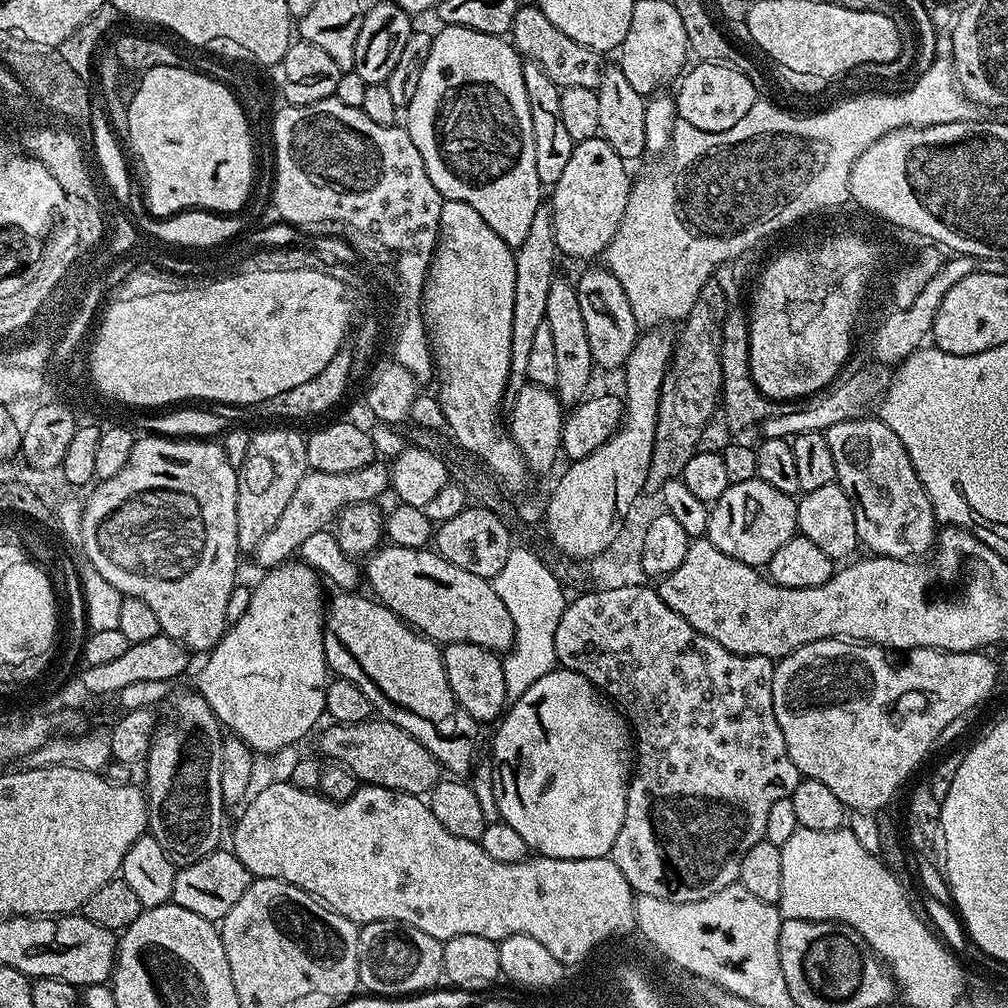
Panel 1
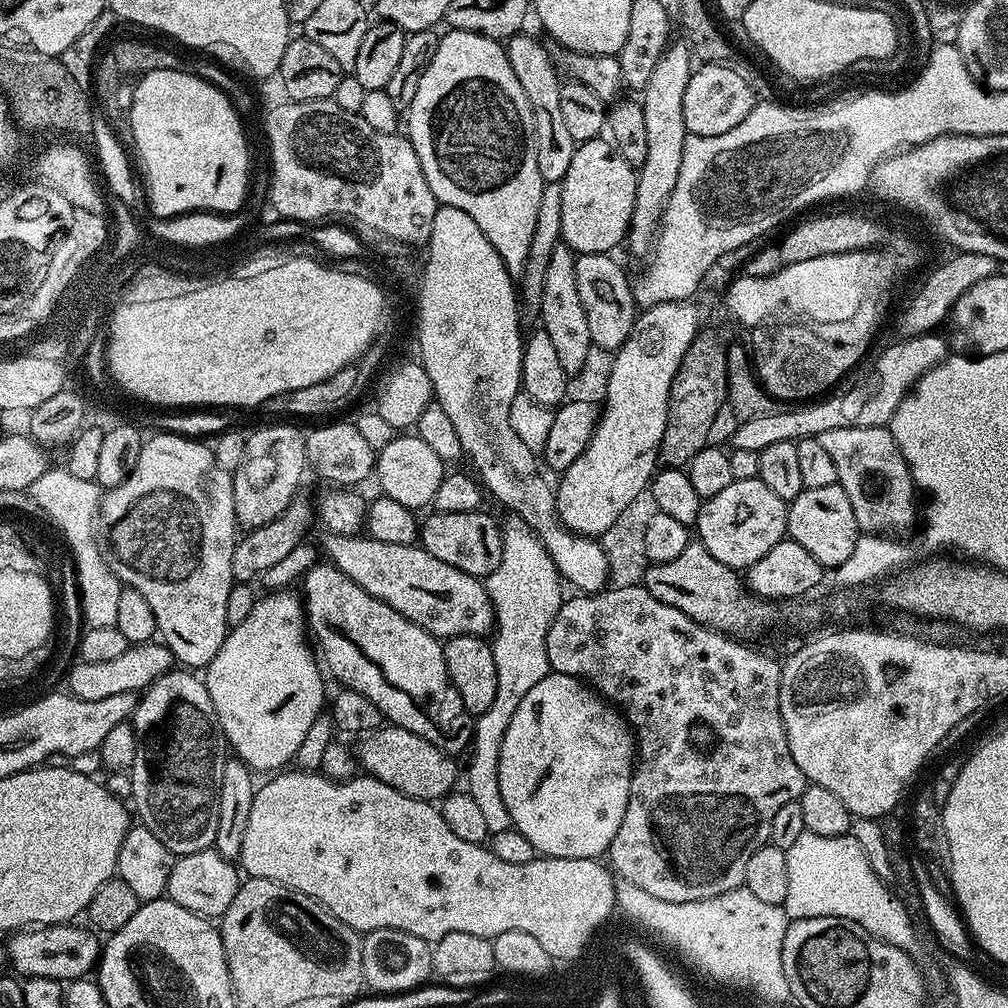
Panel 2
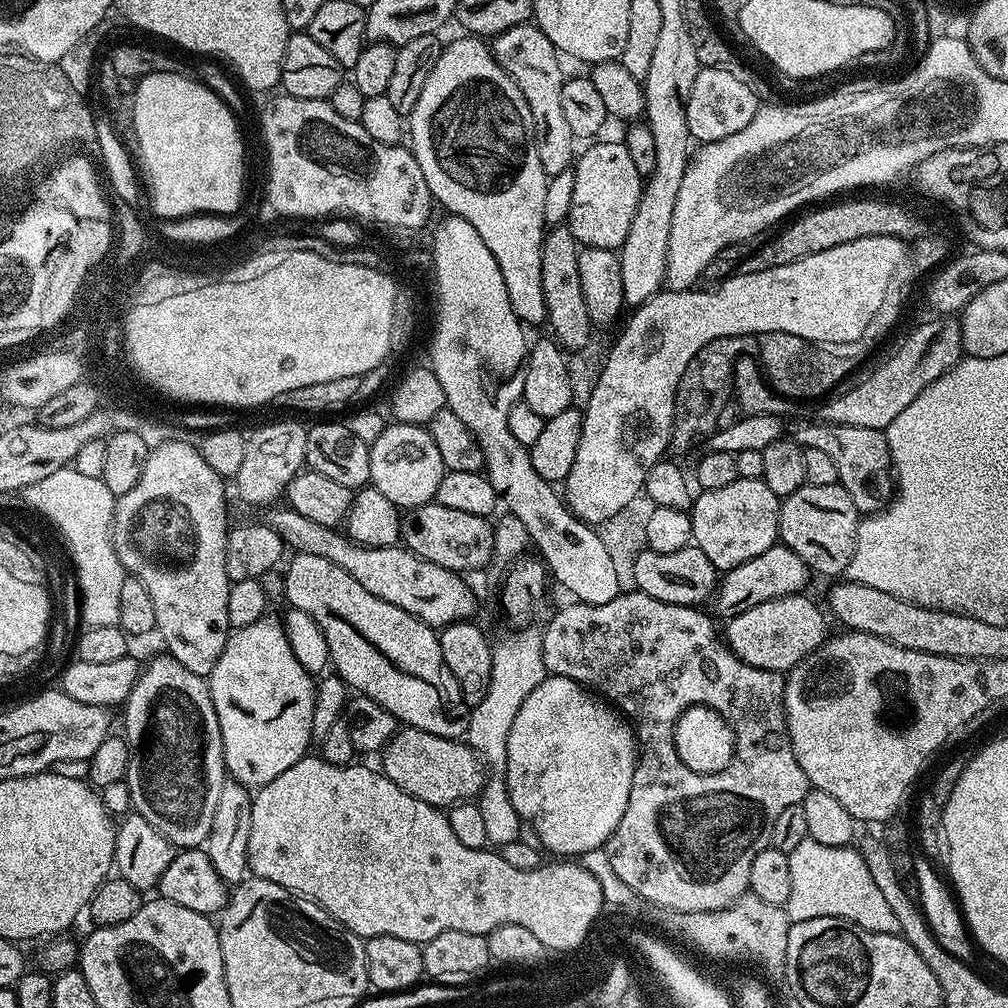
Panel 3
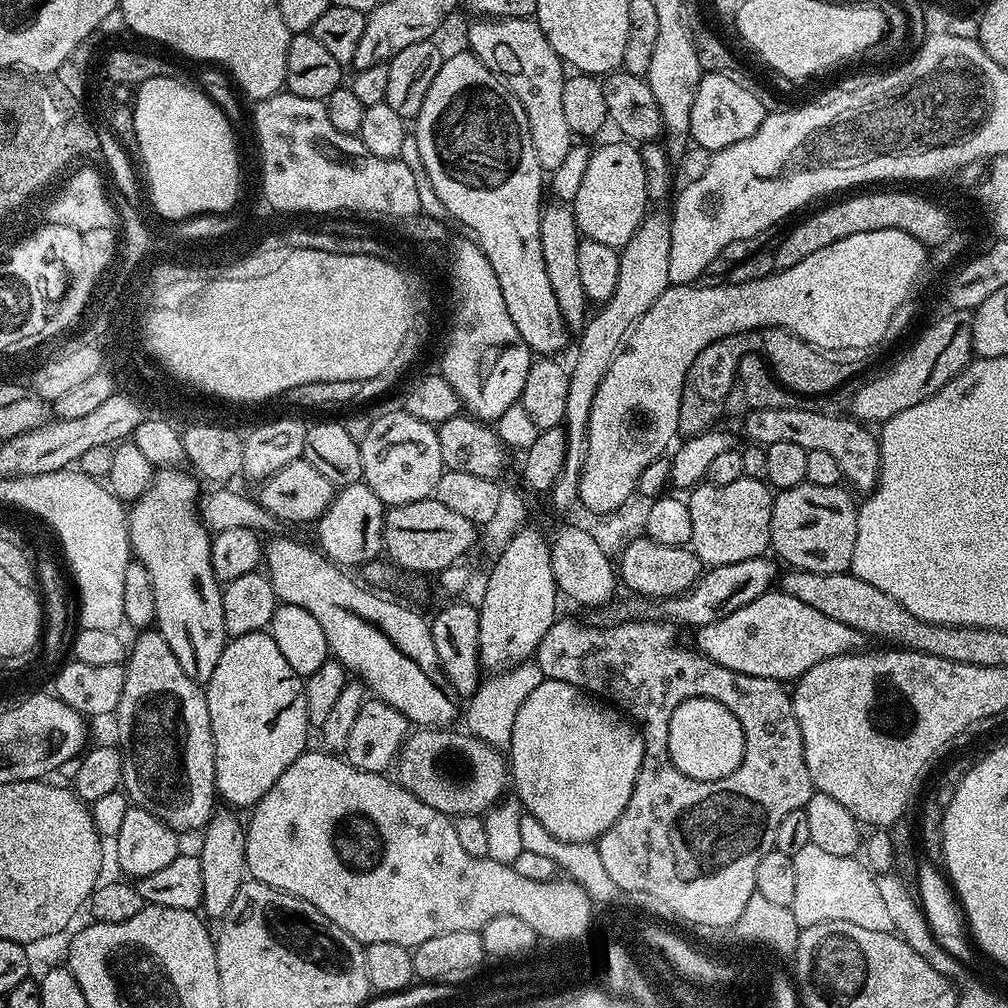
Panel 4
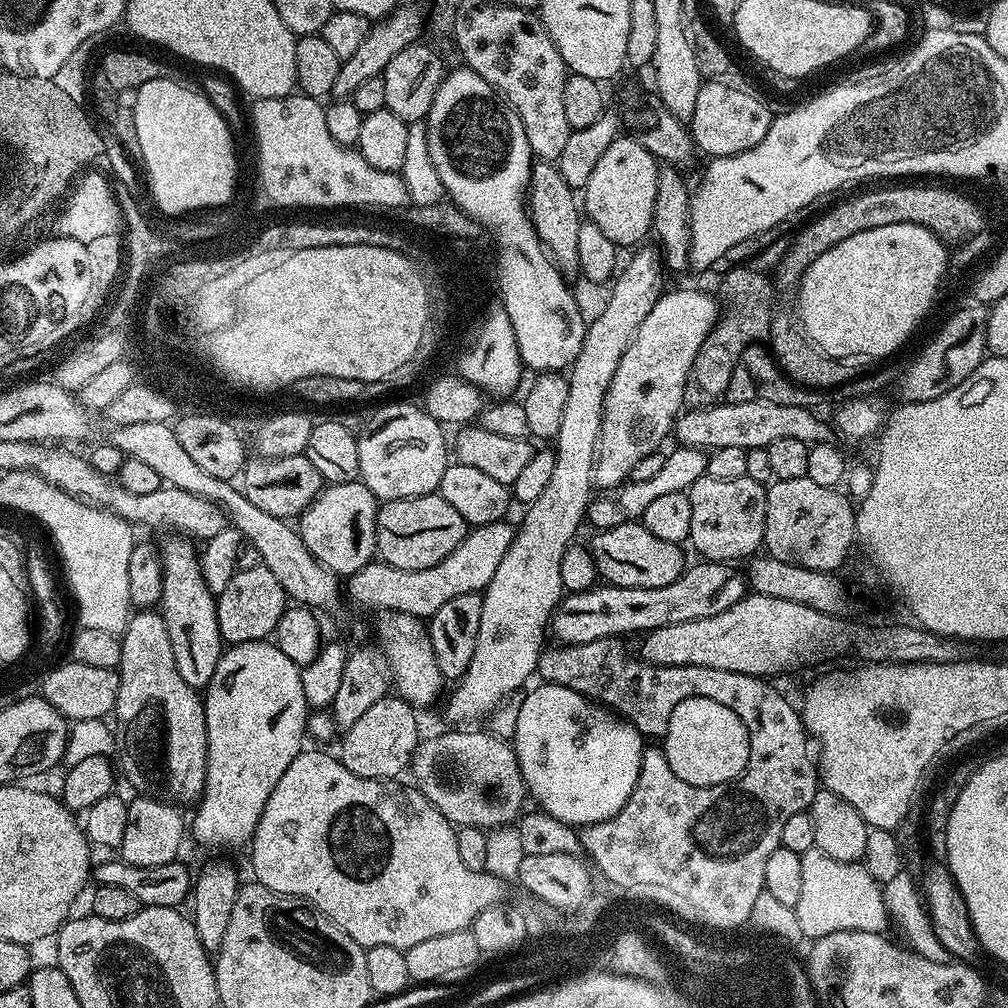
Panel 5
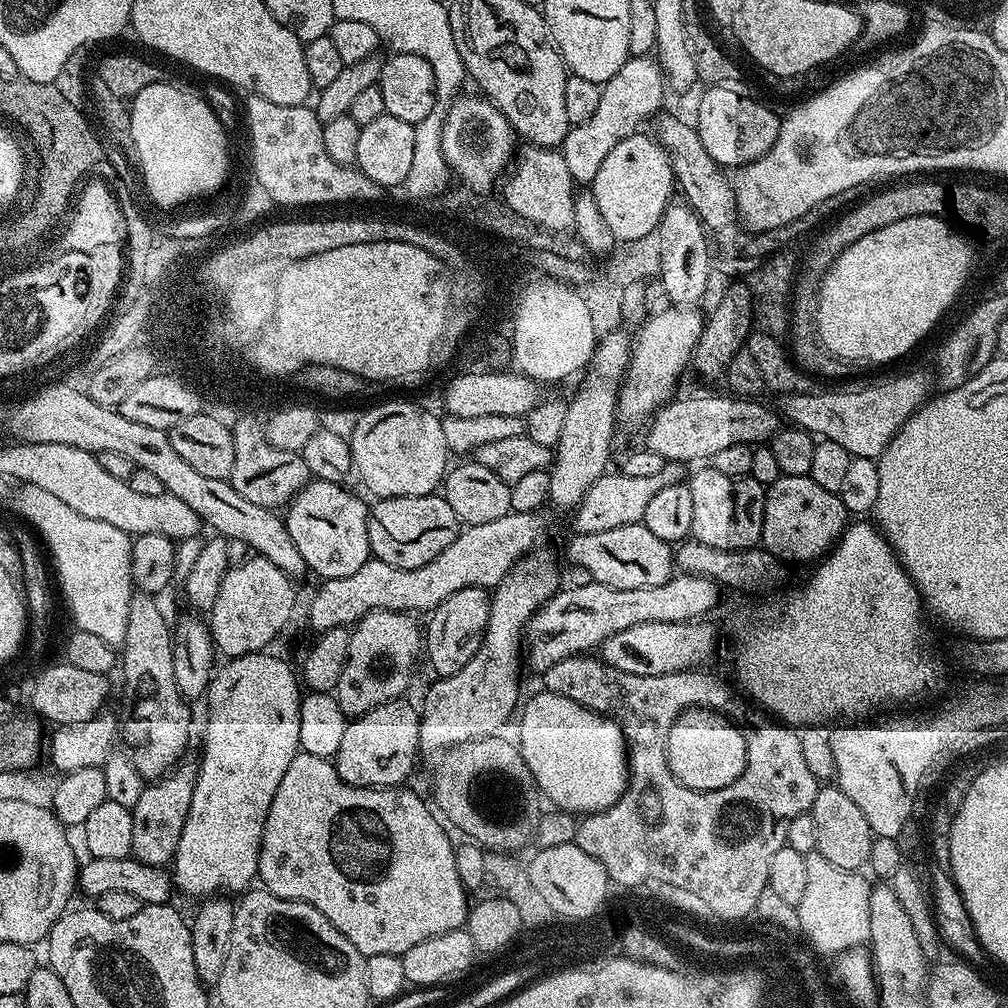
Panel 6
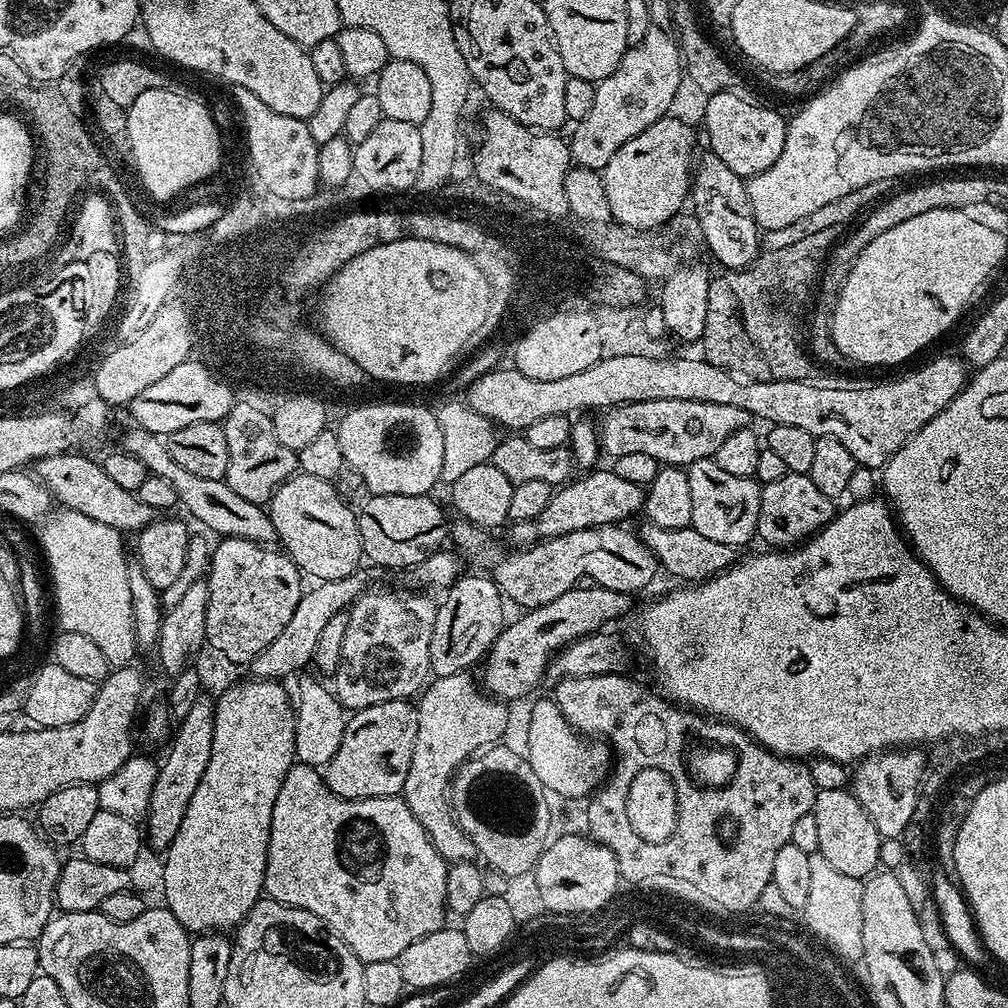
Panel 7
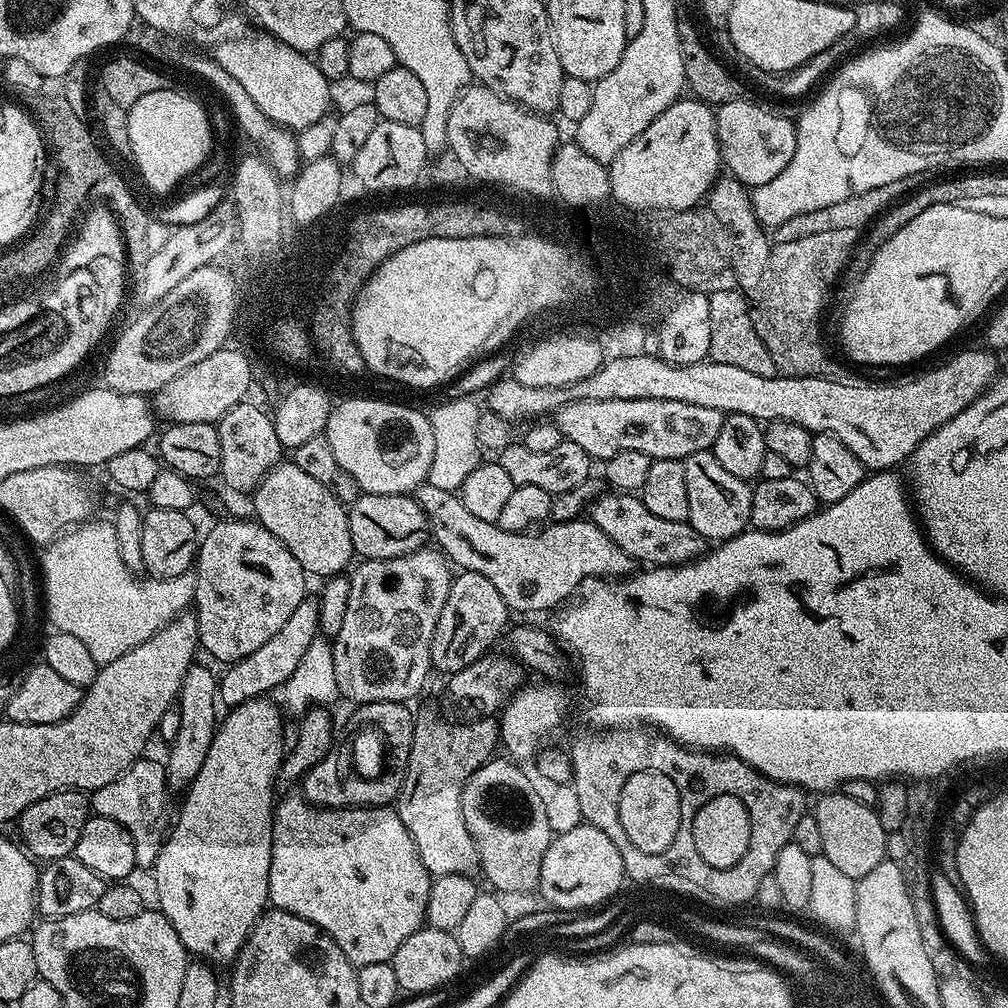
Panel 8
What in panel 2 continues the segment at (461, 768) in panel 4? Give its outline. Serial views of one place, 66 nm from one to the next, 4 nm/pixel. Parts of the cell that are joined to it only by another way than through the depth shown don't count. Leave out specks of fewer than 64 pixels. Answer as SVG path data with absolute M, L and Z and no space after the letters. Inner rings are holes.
M381 726L361 740L364 741L360 744L360 752L358 748L359 767L367 775L386 782L386 786L394 786L394 790L410 798L436 802L457 787L453 753L443 752L434 746L434 742L426 742L426 738L418 738L418 734L410 734L410 730Z

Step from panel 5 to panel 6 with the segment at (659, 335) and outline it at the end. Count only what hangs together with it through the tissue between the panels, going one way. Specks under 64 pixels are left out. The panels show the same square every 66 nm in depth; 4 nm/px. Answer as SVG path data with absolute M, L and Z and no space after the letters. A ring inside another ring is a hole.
M668 306L665 312L656 312L640 328L640 337L634 340L628 357L628 371L619 385L616 410L621 421L640 424L651 421L659 408L677 395L676 383L688 368L692 352L703 332L705 317L692 306Z

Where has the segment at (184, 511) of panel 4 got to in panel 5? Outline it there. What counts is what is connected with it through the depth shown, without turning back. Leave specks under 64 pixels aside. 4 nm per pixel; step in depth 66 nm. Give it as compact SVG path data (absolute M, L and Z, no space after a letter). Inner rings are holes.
M168 538L158 555L164 570L158 608L166 622L166 634L170 634L170 646L174 646L174 662L178 662L178 674L190 687L203 690L214 678L222 651L216 596L206 586L206 578L202 578L198 548L191 539Z

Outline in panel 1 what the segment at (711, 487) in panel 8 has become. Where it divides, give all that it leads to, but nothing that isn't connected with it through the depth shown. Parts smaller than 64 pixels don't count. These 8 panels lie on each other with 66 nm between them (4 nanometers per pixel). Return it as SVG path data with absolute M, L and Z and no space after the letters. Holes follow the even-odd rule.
M758 479L729 484L726 494L711 505L706 538L718 546L722 554L738 558L738 562L767 565L778 549L797 535L796 505L793 497L782 494L782 490L774 490L774 486L766 486L766 482Z

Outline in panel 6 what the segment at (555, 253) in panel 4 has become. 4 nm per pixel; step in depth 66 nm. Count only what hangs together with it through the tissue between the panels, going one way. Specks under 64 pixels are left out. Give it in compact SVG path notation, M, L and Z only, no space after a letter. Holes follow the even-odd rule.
M535 146L521 147L503 180L502 200L511 210L530 219L532 223L543 225L546 230L568 234L575 229L574 202L577 195L572 192L574 181L566 167L563 151Z

